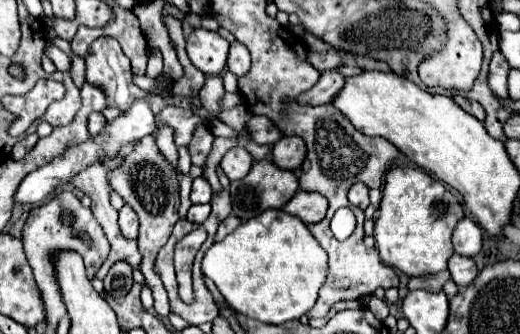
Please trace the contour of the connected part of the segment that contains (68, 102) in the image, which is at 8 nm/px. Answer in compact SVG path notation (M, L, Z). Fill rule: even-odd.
M53 73L53 79L61 81L67 87L67 93L65 93L65 97L61 101L55 101L53 105L49 105L49 109L45 111L45 117L41 117L41 121L45 121L45 119L59 119L59 125L67 125L69 121L73 121L77 109L81 107L79 89L71 81L69 73Z

